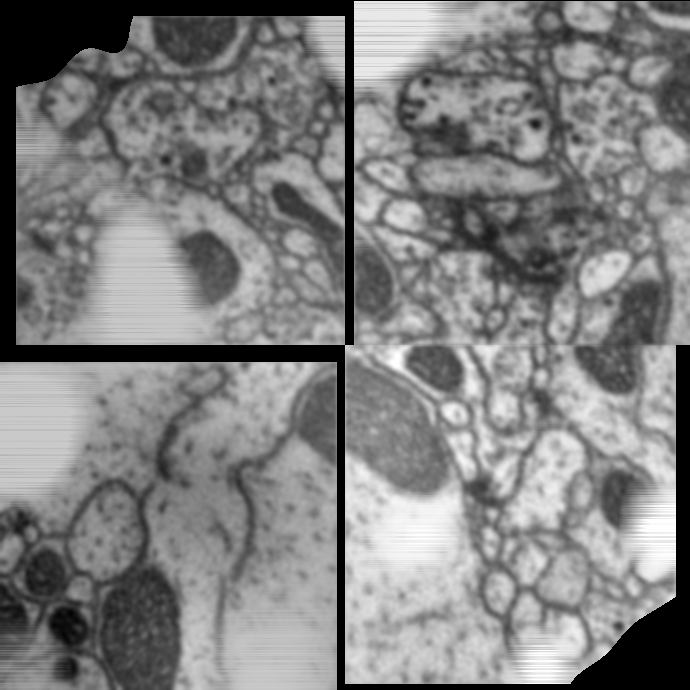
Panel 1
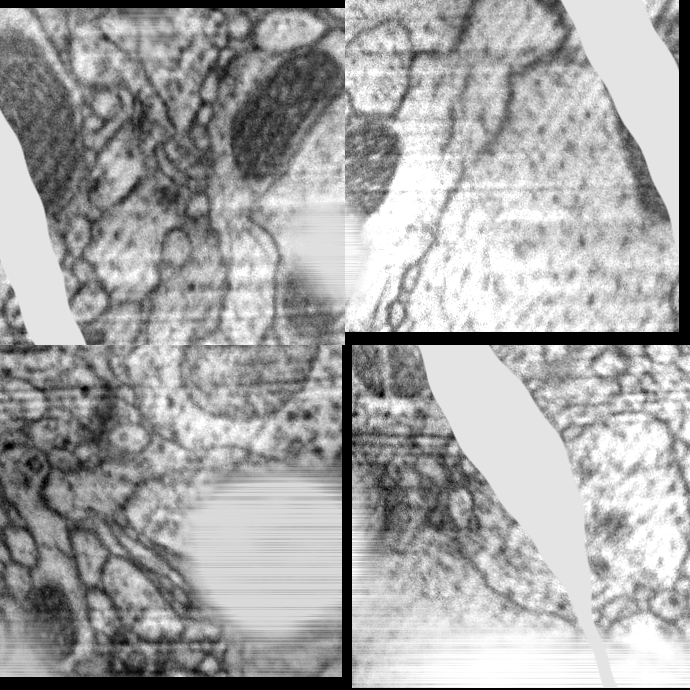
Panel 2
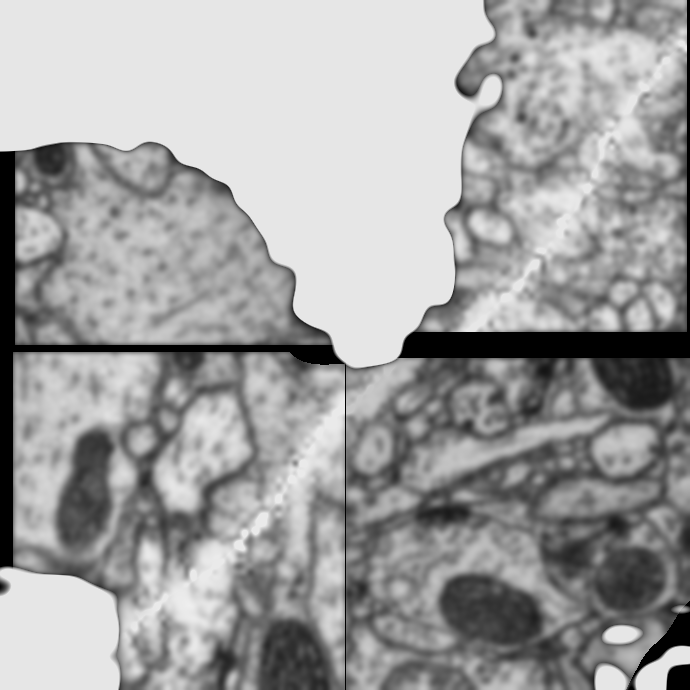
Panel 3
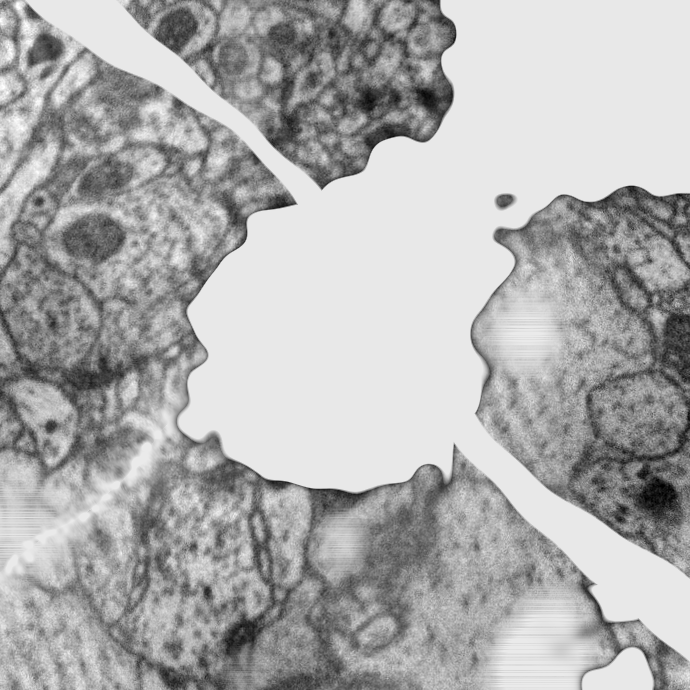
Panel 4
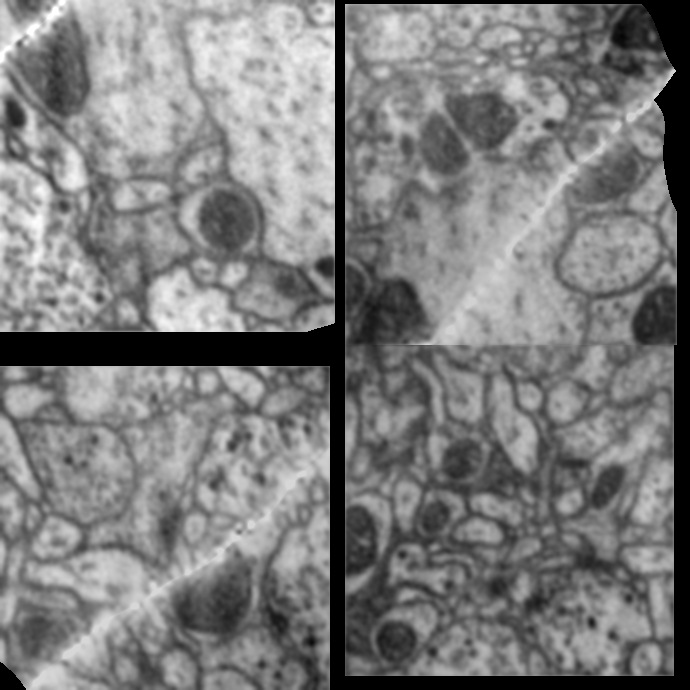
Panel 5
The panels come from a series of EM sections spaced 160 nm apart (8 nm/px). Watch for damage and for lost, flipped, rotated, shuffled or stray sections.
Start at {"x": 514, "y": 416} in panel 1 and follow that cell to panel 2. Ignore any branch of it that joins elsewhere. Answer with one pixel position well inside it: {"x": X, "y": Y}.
{"x": 178, "y": 67}

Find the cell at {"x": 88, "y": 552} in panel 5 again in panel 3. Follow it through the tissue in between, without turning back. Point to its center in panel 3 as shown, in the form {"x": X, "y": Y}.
{"x": 622, "y": 452}

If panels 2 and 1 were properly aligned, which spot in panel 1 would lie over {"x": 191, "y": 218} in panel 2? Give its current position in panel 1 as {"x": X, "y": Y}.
{"x": 580, "y": 465}

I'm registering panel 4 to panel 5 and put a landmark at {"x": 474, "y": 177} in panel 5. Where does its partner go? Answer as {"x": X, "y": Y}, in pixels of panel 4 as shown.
{"x": 553, "y": 284}

